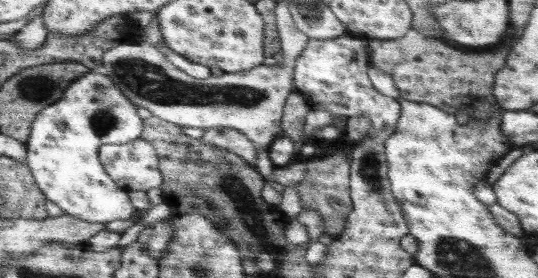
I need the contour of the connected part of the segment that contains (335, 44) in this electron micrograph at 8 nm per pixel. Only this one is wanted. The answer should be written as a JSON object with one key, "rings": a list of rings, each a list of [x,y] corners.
{"rings":[[[349,34],[334,39],[309,39],[305,49],[295,61],[294,87],[307,101],[311,111],[325,110],[334,118],[365,116],[373,128],[371,133],[379,142],[384,143],[394,133],[401,114],[400,104],[395,99],[400,96],[395,81],[383,70],[371,66],[368,39]]]}

